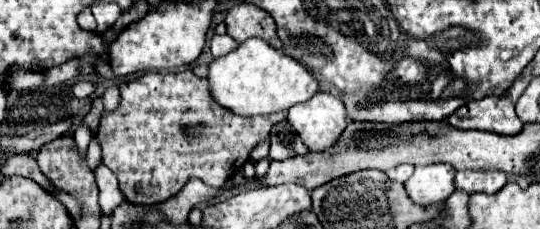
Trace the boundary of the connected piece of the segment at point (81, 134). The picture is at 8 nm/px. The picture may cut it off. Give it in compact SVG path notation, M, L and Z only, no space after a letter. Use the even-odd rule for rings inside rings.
M81 121L79 127L75 129L73 137L75 137L75 141L81 141L81 143L79 143L79 149L83 149L83 153L85 153L85 151L87 151L87 145L89 145L89 141L91 141L91 131L89 131L89 127L87 127L83 121Z

